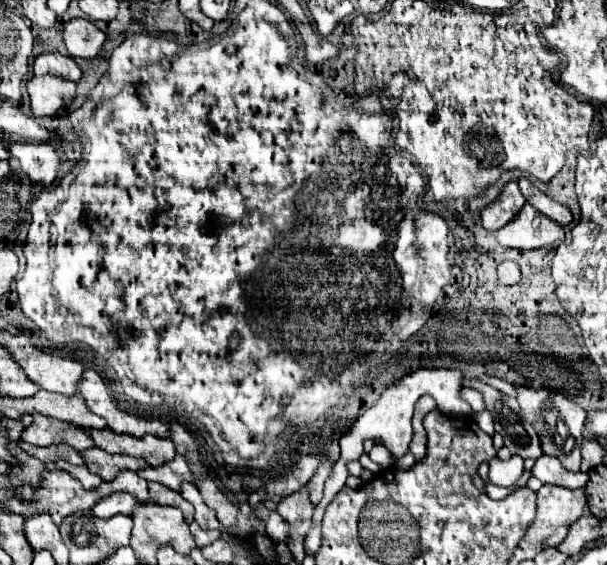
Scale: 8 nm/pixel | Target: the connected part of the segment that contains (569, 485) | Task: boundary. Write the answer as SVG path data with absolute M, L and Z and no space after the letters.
M552 455L538 457L534 467L532 467L532 475L538 477L542 483L558 485L558 487L566 487L566 489L582 489L588 483L588 475L586 473L564 471L560 459L556 459Z

